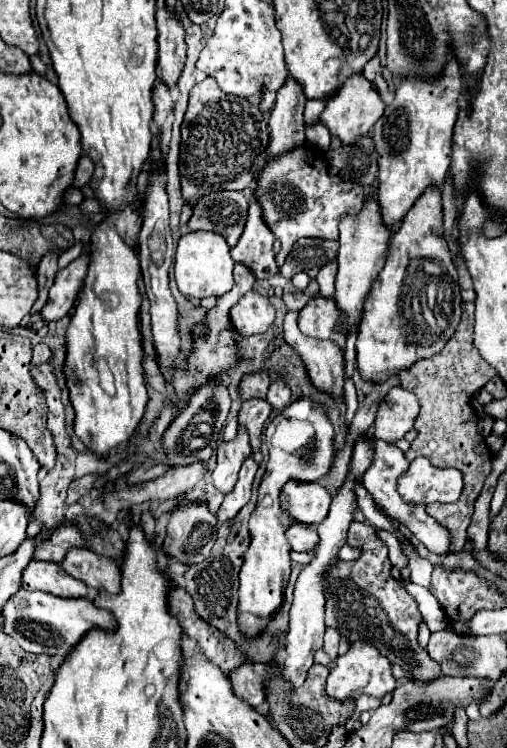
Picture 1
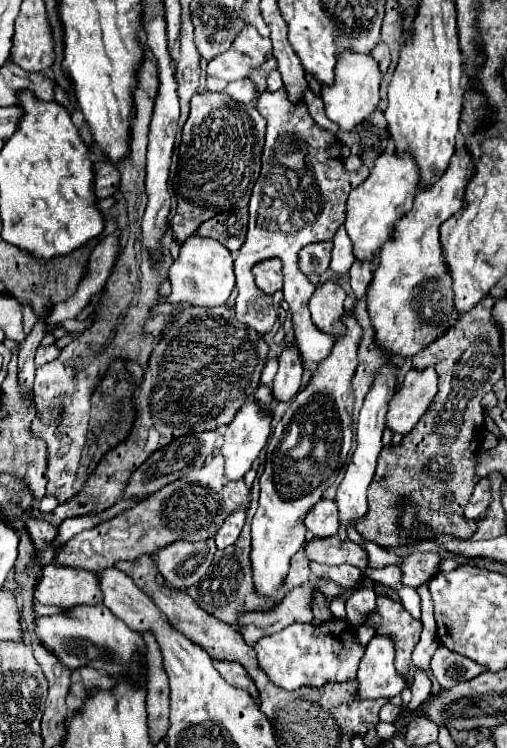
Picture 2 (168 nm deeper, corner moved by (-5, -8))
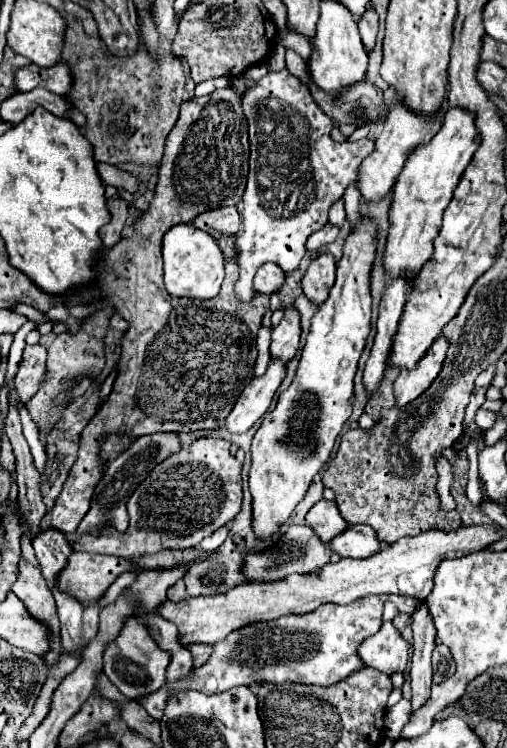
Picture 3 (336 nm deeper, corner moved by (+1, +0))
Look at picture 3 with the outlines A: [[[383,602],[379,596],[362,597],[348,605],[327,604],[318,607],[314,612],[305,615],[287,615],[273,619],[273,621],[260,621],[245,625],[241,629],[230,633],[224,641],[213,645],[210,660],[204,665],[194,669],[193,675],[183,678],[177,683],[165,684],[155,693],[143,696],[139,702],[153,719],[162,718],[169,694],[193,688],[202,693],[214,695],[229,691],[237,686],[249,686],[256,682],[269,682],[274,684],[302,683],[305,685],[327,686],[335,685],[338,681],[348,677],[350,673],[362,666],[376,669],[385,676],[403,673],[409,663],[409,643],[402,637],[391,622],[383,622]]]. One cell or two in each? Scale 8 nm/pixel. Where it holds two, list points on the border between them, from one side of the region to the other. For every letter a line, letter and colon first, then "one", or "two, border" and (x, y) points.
A: two, border (383, 622), (379, 629), (374, 634), (368, 636), (356, 649), (358, 659), (362, 665)

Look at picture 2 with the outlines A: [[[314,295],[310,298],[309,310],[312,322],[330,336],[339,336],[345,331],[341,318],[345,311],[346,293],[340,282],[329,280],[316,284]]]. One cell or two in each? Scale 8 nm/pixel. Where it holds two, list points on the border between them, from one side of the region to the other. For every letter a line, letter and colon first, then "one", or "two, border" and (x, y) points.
A: one

